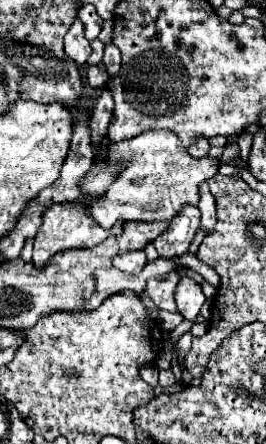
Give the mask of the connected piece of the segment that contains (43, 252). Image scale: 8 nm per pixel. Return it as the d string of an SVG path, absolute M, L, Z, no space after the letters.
M77 200L53 204L51 208L45 210L43 224L37 230L35 244L33 244L33 264L43 268L53 254L57 254L61 250L69 250L69 248L93 248L93 246L101 244L107 236L111 236L111 232L97 226L97 222L93 222L93 218L89 218L89 214L85 214L85 210L81 210L81 206L77 206Z

